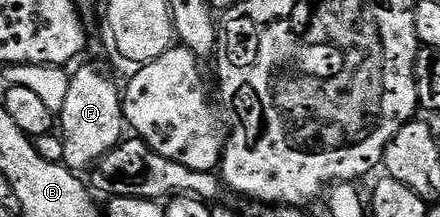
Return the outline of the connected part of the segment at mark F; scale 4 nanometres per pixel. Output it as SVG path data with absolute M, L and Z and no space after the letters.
M82 66L70 74L68 97L60 111L60 137L64 140L64 165L69 170L83 172L97 167L98 161L123 141L122 94L108 75L94 66Z

